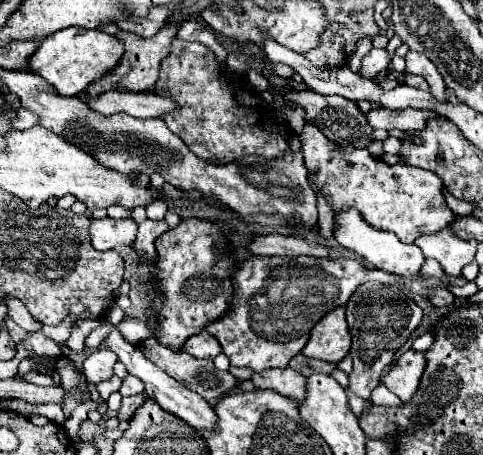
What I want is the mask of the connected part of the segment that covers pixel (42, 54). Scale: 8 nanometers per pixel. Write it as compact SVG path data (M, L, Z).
M69 27L61 29L49 39L43 39L39 49L29 57L29 69L37 75L41 75L55 91L61 95L79 95L87 89L87 85L95 79L99 79L103 73L113 69L123 55L121 43L99 29L81 29L81 27Z

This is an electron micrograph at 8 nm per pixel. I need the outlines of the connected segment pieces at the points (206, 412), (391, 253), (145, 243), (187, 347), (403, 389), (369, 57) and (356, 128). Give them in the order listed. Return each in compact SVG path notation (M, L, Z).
M113 329L113 333L103 339L103 347L109 349L109 351L113 351L119 357L119 361L127 367L127 371L131 375L137 375L139 379L143 379L145 393L149 397L153 397L161 405L161 409L165 409L167 413L183 419L185 423L189 423L195 429L211 429L213 427L213 423L215 423L215 411L213 411L213 407L205 399L201 399L201 395L189 391L187 387L181 387L173 377L165 375L165 371L161 371L157 365L153 365L149 359L145 359L145 355L141 355L141 351L135 345L127 343L117 329Z
M355 207L335 213L333 233L335 233L337 243L341 247L357 253L365 261L365 265L401 277L401 289L407 289L413 295L421 295L421 297L427 297L429 299L429 293L431 291L445 287L441 279L437 279L437 277L425 279L421 275L421 267L425 263L425 257L423 257L423 253L421 253L421 249L417 245L405 245L405 243L401 243L400 239L394 233L373 229L369 223L365 223L365 219L361 217L361 213Z
M147 219L145 223L139 225L135 245L139 249L143 249L143 251L149 251L149 255L155 255L155 239L159 235L163 235L167 229L169 229L169 225L165 221L151 221L151 219Z
M201 331L185 341L183 351L193 357L199 357L199 359L213 359L221 353L221 345L217 343L217 339L213 335L209 335L207 331Z
M409 349L399 359L397 365L385 375L385 387L395 393L403 403L417 391L419 379L425 371L425 353Z
M371 49L365 57L363 57L363 65L361 65L361 77L373 79L379 71L387 69L391 63L391 57L387 53L387 49Z
M293 91L293 93L285 95L285 99L301 105L305 109L305 119L311 121L313 125L321 127L321 131L329 139L335 139L335 143L345 145L345 147L369 147L373 127L369 127L369 123L365 123L365 115L361 113L361 109L355 101L349 101L341 95L319 95L315 91Z

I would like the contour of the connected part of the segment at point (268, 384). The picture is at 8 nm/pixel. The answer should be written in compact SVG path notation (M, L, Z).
M287 367L283 371L269 369L269 371L261 371L261 373L253 373L251 383L255 385L255 389L275 389L281 395L295 399L297 403L301 403L305 397L305 377L297 371L293 371L291 367Z

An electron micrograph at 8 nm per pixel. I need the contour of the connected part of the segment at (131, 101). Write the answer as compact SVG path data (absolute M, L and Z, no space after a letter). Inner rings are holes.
M105 91L105 95L97 95L97 97L87 97L83 93L83 97L93 111L99 111L103 115L127 113L127 115L133 115L133 117L149 119L149 117L161 117L163 113L169 113L177 107L171 99L151 95L151 93Z

